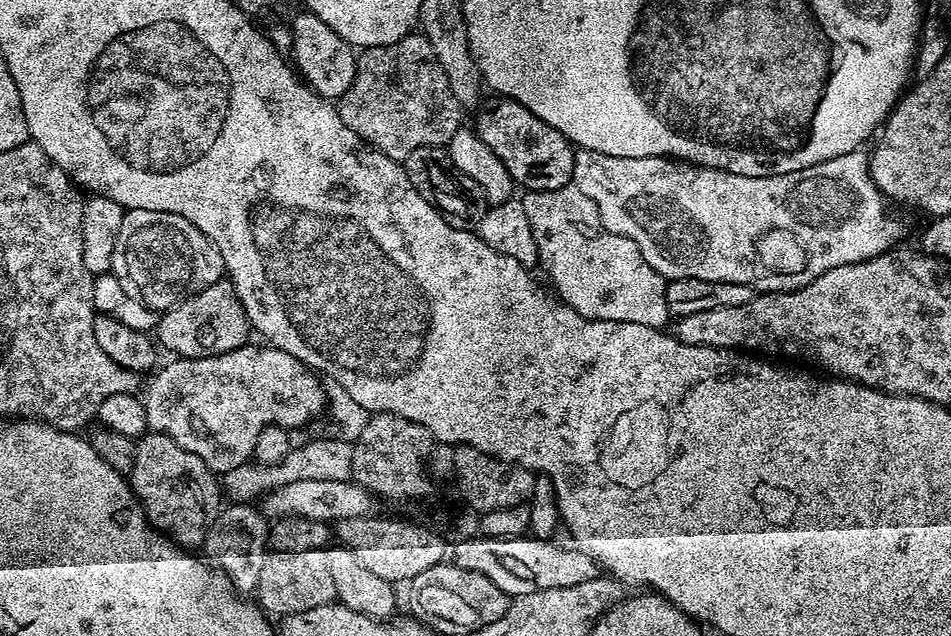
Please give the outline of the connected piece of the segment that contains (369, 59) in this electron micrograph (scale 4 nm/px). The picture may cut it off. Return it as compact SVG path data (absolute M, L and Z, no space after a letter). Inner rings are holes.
M409 34L386 46L363 49L356 58L354 82L350 82L350 90L340 96L338 111L342 122L350 126L367 147L401 162L419 148L446 146L462 127L458 98L454 98L454 90L450 90L450 82L446 82L446 74L442 74L442 66L438 66L438 58L434 58L434 49L423 34Z

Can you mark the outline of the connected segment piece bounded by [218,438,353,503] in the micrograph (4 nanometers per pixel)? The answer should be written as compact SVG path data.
M331 438L332 440L312 440L289 449L286 458L276 464L259 464L255 460L234 466L234 469L221 473L218 483L223 497L229 503L251 503L274 489L298 481L342 481L349 479L352 472L353 443Z

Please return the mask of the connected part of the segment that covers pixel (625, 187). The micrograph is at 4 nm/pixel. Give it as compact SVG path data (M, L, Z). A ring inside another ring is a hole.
M580 150L572 183L598 206L606 230L630 238L642 250L642 258L668 280L702 278L706 282L738 282L760 294L793 292L826 270L891 253L903 238L904 224L884 209L886 198L872 180L869 159L867 151L857 150L790 174L739 176L667 156L614 158Z

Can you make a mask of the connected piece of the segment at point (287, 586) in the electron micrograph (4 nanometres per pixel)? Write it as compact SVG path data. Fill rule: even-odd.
M325 549L300 550L297 553L271 551L264 557L262 574L258 574L254 592L256 596L260 595L259 607L272 618L283 618L302 610L314 610L314 606L333 603L336 591Z

